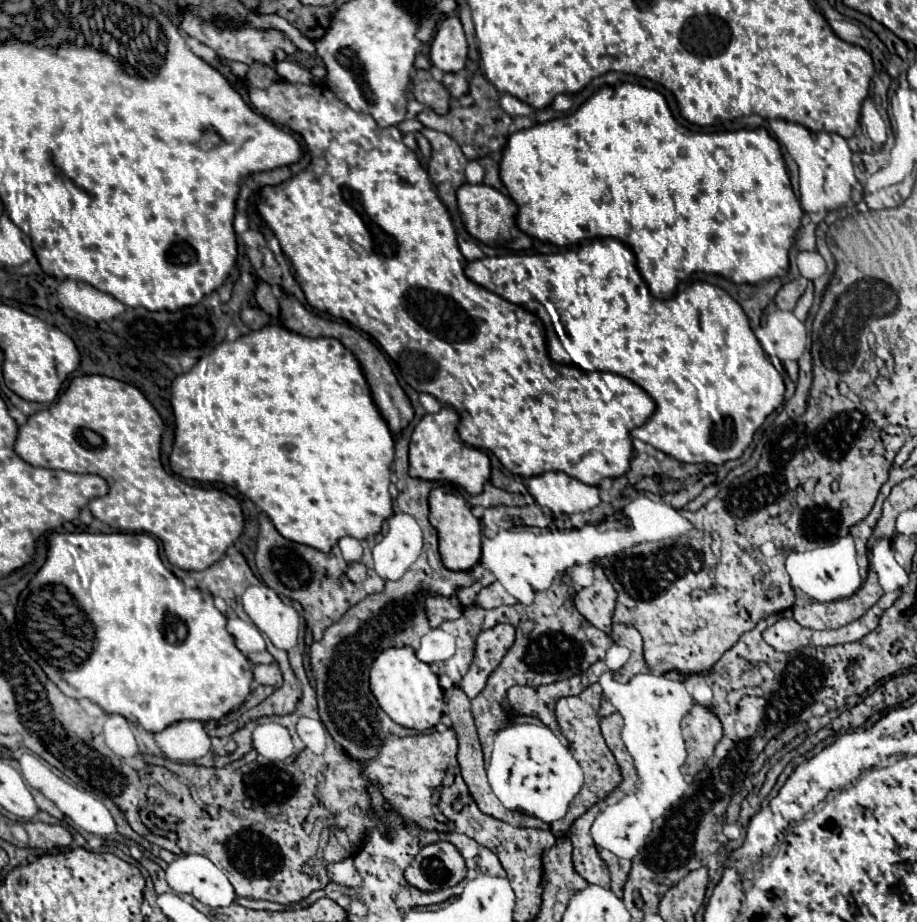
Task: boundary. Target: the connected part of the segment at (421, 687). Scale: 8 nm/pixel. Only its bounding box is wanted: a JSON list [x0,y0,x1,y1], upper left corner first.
[370,646,444,730]

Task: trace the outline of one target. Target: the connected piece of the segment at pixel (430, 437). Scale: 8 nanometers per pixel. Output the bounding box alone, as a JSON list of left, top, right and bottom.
[408,406,490,496]

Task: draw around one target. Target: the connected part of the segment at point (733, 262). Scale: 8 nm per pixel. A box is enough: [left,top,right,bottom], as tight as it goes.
[500,82,804,300]

